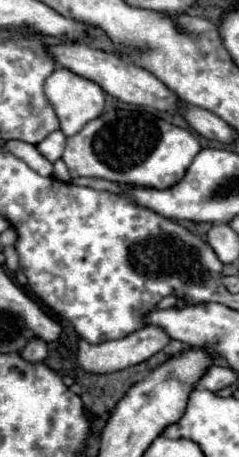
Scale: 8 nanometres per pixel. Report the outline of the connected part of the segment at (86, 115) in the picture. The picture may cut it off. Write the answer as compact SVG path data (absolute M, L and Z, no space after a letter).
M57 67L51 73L51 77L45 81L45 95L53 103L55 113L61 121L61 131L65 135L75 135L77 131L81 131L81 127L89 123L89 119L97 119L97 115L103 113L103 105L105 105L105 91L95 81L79 77L77 73L65 67Z

